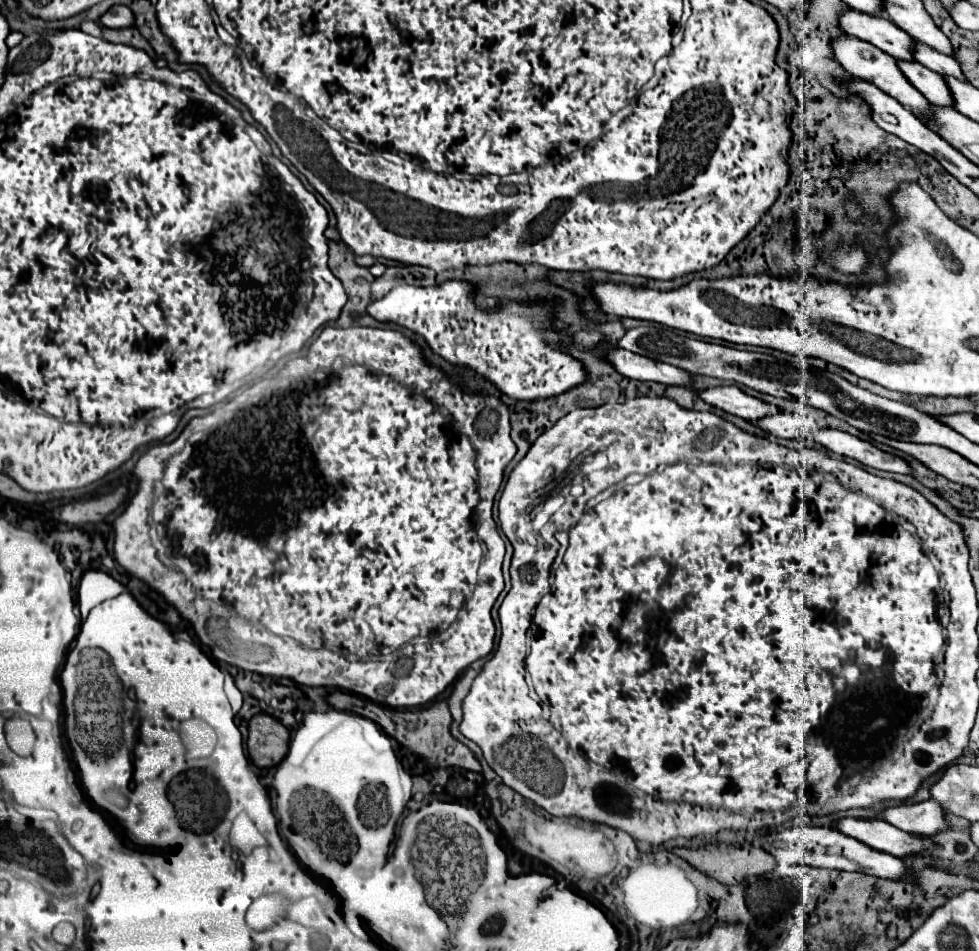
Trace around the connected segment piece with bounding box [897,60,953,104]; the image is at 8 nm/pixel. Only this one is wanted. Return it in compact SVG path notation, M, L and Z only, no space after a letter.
M897 60L899 70L903 72L903 76L931 102L931 104L953 104L951 92L947 88L947 84L943 82L943 78L925 68L923 64L915 62L915 60Z

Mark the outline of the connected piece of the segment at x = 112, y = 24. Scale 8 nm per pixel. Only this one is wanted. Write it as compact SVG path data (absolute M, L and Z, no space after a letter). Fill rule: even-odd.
M111 6L99 18L99 22L107 28L129 28L129 26L133 26L133 14L129 12L127 6Z

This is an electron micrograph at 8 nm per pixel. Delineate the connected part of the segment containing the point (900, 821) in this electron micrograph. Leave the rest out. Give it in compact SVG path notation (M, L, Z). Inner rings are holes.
M927 800L919 804L899 804L885 808L879 812L879 818L897 826L903 832L931 836L947 826L943 814L945 810L939 808L935 800Z

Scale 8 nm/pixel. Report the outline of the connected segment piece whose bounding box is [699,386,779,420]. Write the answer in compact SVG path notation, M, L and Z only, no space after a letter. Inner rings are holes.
M717 386L717 388L699 390L699 398L707 402L709 406L715 406L727 414L733 414L745 420L757 420L757 418L779 412L771 404L761 402L753 396L747 396L737 386Z

